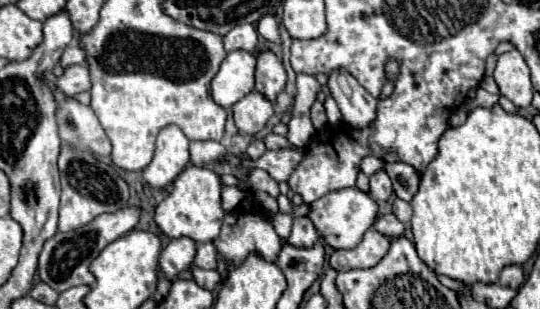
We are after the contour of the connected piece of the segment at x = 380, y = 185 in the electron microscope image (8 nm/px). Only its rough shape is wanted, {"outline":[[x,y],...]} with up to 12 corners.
{"outline":[[386,170],[370,176],[370,196],[388,200],[392,182]]}

